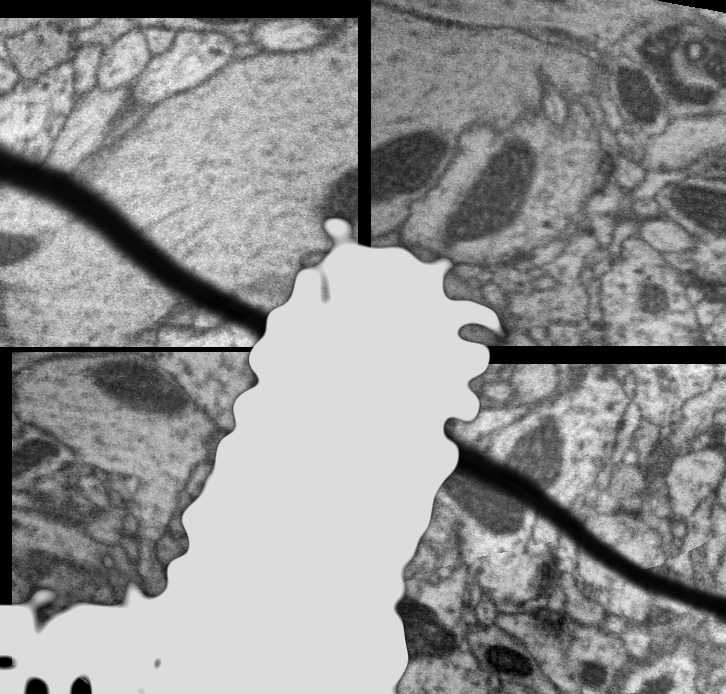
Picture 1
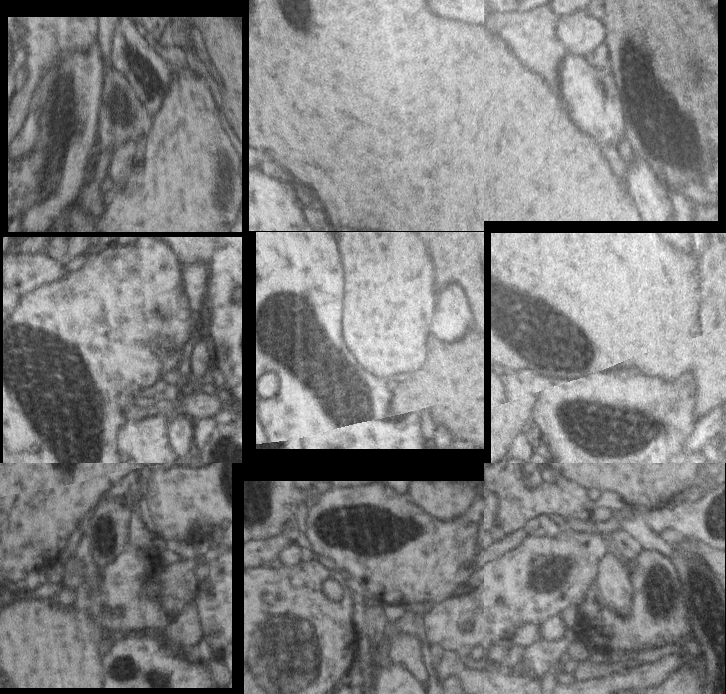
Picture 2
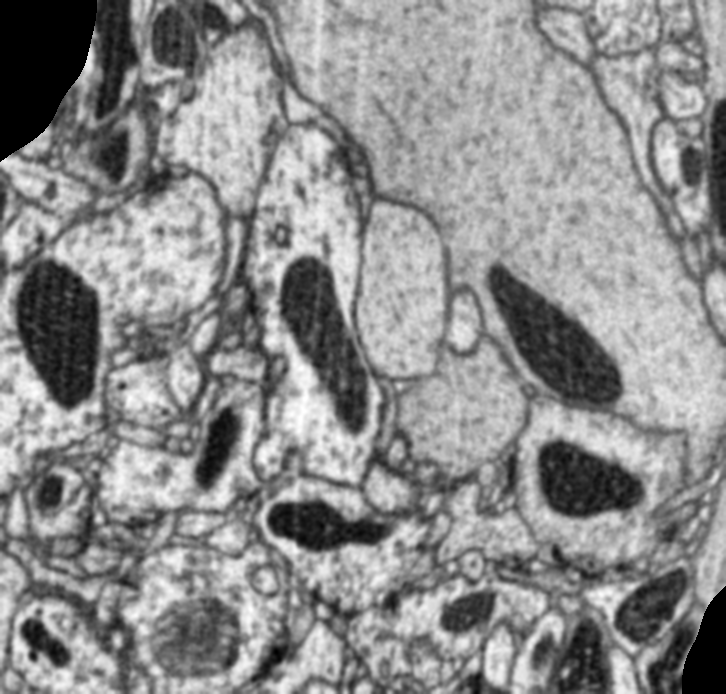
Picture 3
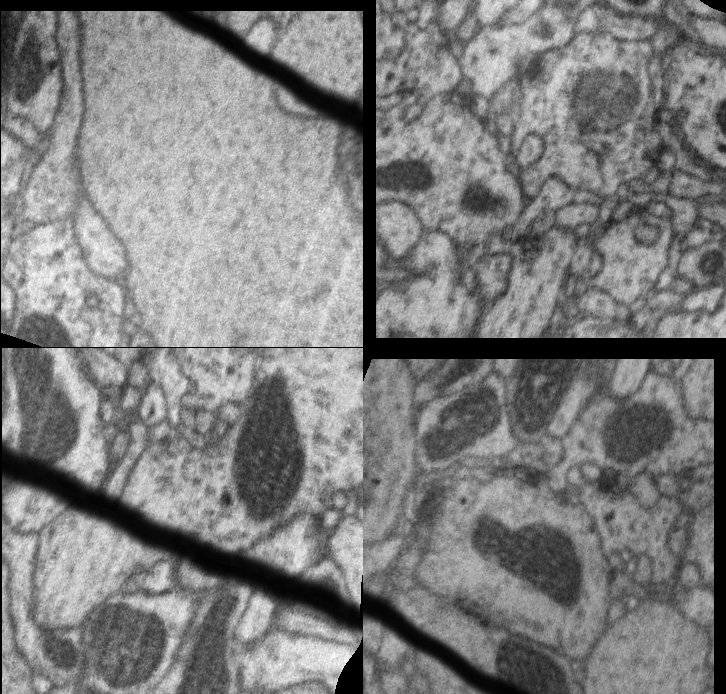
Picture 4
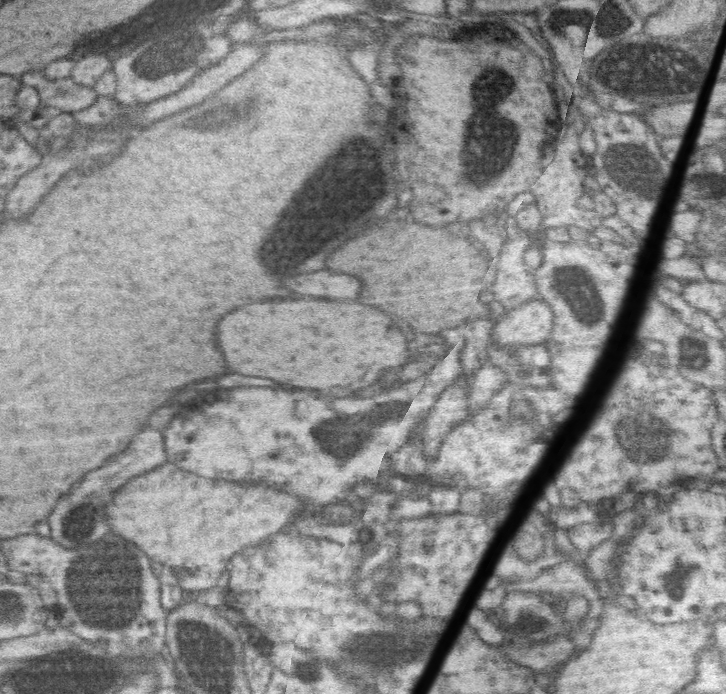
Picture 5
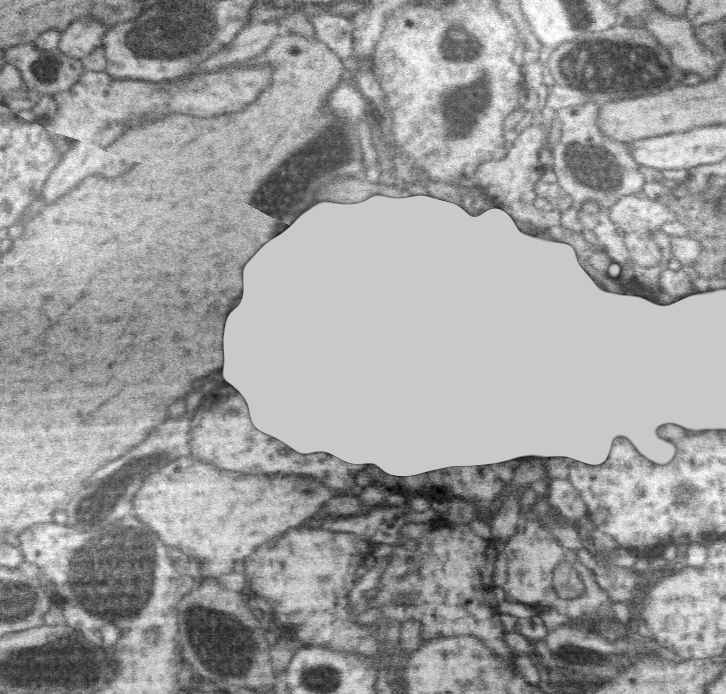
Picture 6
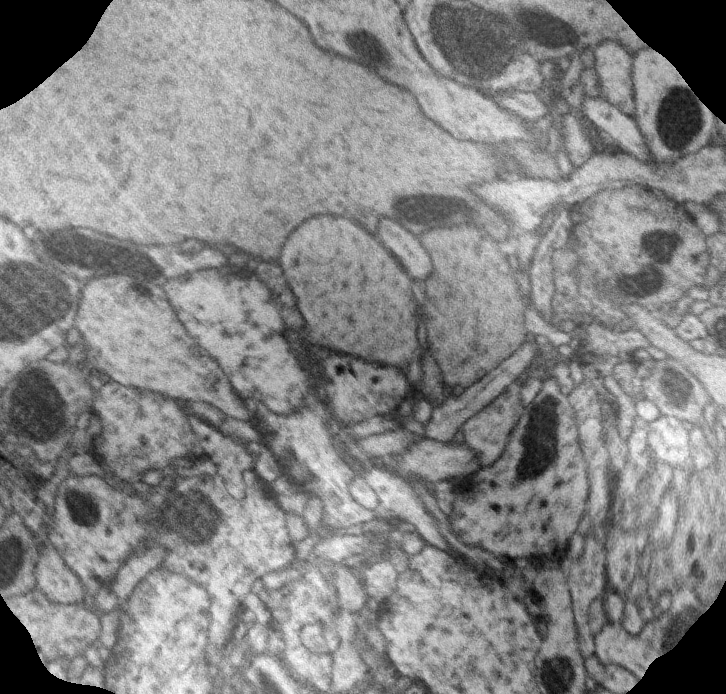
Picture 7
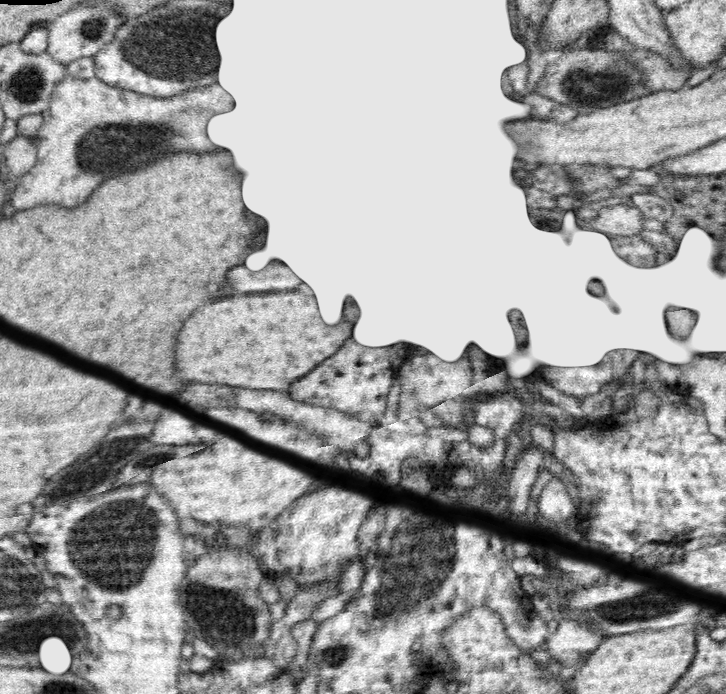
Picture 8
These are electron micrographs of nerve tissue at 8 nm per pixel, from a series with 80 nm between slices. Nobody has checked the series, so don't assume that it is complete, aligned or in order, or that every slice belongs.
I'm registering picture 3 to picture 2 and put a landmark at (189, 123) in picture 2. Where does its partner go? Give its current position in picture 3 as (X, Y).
(242, 54)

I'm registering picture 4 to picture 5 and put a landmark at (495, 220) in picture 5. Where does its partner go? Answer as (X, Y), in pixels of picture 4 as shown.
(614, 577)

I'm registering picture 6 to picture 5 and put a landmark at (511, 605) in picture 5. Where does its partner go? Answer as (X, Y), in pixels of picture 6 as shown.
(549, 632)

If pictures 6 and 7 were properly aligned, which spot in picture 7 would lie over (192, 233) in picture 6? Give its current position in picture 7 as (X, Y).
(335, 138)

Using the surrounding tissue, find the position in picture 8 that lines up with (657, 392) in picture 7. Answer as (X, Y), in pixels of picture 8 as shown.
(578, 194)

